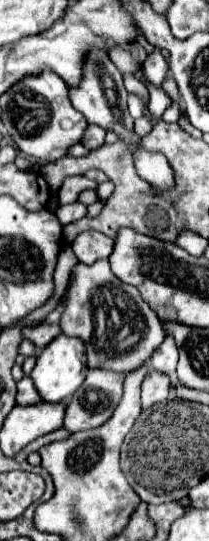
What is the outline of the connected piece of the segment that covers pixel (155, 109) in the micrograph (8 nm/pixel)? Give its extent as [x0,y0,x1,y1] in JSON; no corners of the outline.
[135,64,169,122]

